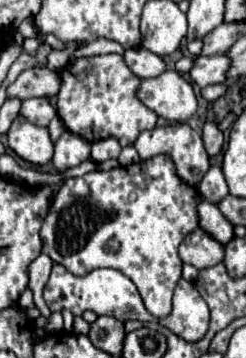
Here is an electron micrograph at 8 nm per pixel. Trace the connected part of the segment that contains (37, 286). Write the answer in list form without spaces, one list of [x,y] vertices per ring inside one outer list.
[[[43,253],[37,259],[33,259],[33,263],[29,263],[29,289],[33,291],[35,307],[41,311],[41,317],[35,321],[36,327],[45,327],[47,317],[49,317],[49,309],[43,301],[43,289],[45,289],[45,283],[49,279],[51,267],[53,267],[53,261]]]

